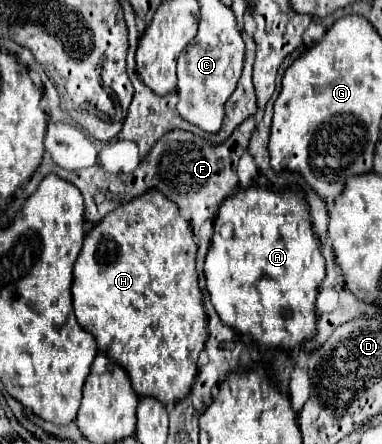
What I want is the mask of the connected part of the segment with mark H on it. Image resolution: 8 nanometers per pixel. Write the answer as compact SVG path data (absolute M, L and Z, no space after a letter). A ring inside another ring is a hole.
M150 189L148 193L120 205L118 209L114 209L112 213L108 213L84 239L84 249L80 251L80 257L73 267L73 282L71 287L73 310L78 319L78 325L82 329L86 329L88 333L94 335L98 349L110 357L114 363L118 363L130 377L132 389L136 391L136 395L140 397L154 397L160 403L168 405L168 403L178 403L182 397L186 397L190 393L190 387L194 383L194 377L198 373L198 357L204 349L204 343L208 339L208 329L206 329L206 311L202 305L202 293L198 287L198 273L196 273L196 241L194 241L194 233L190 223L180 215L176 203L168 201L158 189Z

